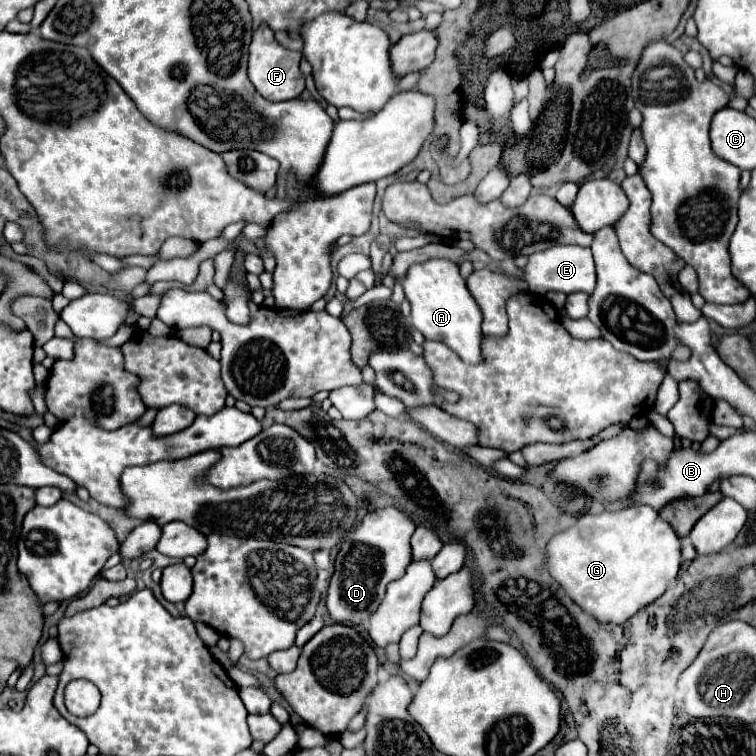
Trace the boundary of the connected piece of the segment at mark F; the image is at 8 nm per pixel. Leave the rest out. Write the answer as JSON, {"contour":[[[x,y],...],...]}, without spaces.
{"contour":[[[260,25],[254,29],[250,43],[250,59],[248,59],[248,77],[254,83],[256,91],[268,101],[284,101],[296,99],[304,91],[304,77],[298,69],[302,55],[300,51],[288,51],[274,39],[274,31],[268,25]]]}

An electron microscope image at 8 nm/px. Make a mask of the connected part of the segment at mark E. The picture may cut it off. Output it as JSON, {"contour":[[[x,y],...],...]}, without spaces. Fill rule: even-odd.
{"contour":[[[556,245],[538,253],[532,253],[528,257],[528,263],[524,267],[524,281],[528,281],[528,287],[536,295],[544,295],[548,291],[560,291],[560,293],[574,293],[584,291],[592,293],[596,275],[594,275],[594,259],[592,251],[588,247],[576,247],[576,245]]]}

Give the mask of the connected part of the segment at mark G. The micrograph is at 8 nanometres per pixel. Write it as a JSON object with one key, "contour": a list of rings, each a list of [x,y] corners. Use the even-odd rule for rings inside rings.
{"contour":[[[648,505],[586,513],[546,545],[552,579],[600,623],[620,625],[660,597],[680,569],[680,539]]]}

